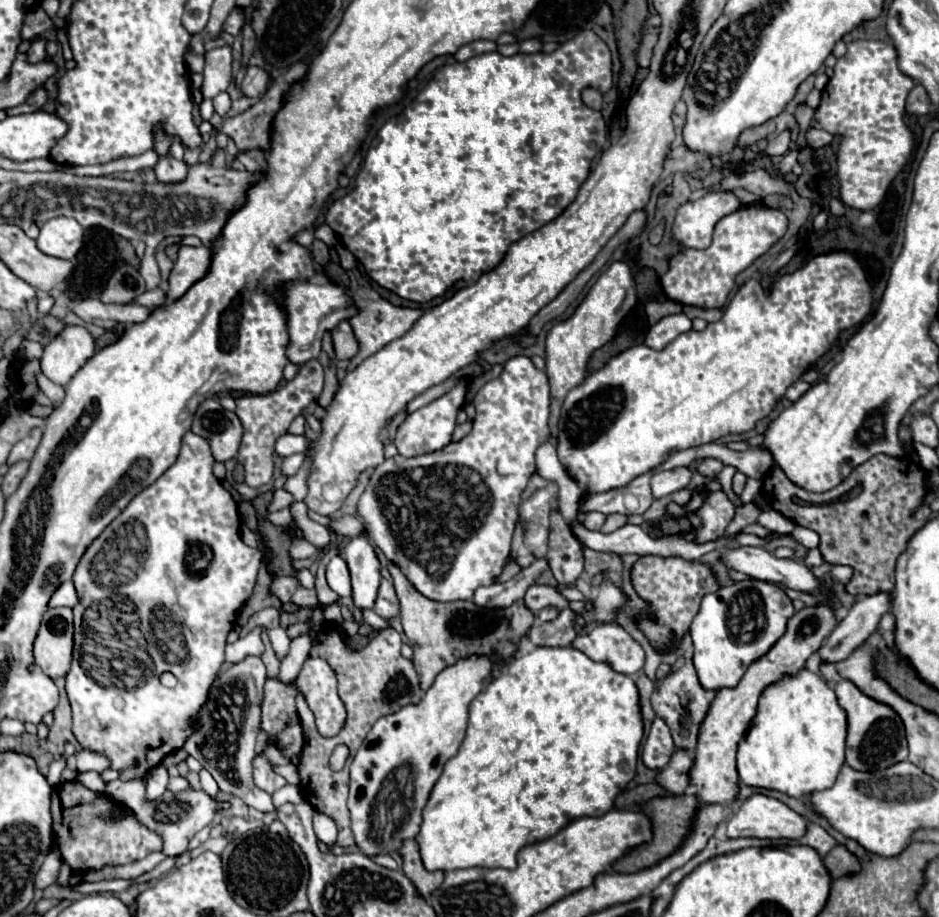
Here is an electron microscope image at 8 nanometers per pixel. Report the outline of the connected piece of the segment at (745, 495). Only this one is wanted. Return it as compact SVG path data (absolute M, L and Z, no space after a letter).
M754 478L747 479L747 486L744 488L742 494L740 494L740 500L742 503L752 502L754 497L760 492L762 488L762 482Z

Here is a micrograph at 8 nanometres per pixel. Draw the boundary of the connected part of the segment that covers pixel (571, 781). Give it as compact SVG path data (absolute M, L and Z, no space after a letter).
M572 646L566 648L534 648L532 652L514 658L508 666L504 666L496 678L492 678L482 694L470 704L470 720L464 742L454 758L444 764L444 770L434 784L428 804L422 810L422 824L420 832L416 834L418 852L422 864L428 872L436 870L456 870L456 868L470 868L470 866L490 866L490 868L514 868L518 866L516 856L518 850L530 842L538 842L542 838L554 836L562 826L572 822L574 818L582 816L602 816L614 806L614 798L626 788L626 784L634 778L636 760L638 760L638 744L642 740L642 716L638 704L638 688L632 678L614 672L610 666L590 660L580 650Z

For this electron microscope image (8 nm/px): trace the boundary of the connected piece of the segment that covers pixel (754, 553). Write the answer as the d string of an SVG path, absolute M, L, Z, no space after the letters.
M740 546L724 554L724 562L738 572L766 582L782 582L794 590L818 592L820 580L798 560L780 560L764 548Z

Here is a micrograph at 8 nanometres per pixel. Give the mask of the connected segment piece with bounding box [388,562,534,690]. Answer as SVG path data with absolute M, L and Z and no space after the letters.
M388 562L388 572L392 574L396 586L404 632L410 640L410 646L414 648L414 666L420 676L422 690L428 690L434 678L446 666L470 654L490 654L492 650L496 650L500 654L498 666L502 666L504 658L514 656L520 638L534 622L534 614L524 608L524 602L516 602L504 610L488 610L488 624L486 624L486 608L478 608L470 600L462 600L462 602L430 600L410 584L410 580L394 562Z

